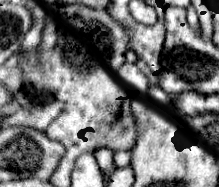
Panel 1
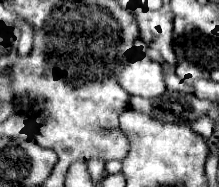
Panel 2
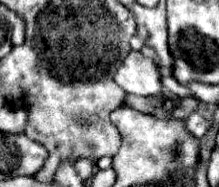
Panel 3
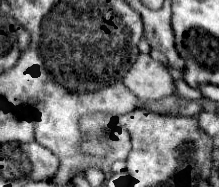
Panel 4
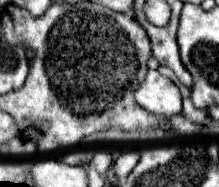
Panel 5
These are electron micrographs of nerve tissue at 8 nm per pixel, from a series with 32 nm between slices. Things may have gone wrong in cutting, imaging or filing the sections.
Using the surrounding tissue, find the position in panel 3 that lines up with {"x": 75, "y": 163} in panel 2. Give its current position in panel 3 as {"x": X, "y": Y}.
{"x": 64, "y": 157}

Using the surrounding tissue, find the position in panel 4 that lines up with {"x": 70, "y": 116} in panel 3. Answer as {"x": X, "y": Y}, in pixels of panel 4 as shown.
{"x": 79, "y": 121}

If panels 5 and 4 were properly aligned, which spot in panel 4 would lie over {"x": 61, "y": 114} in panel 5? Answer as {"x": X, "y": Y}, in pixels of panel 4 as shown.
{"x": 54, "y": 94}

